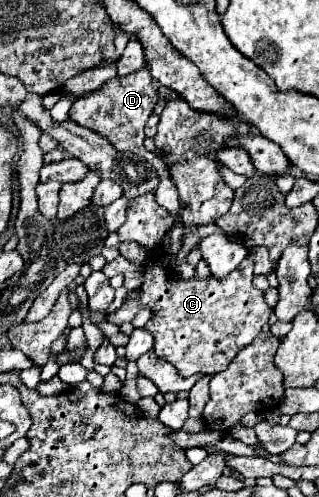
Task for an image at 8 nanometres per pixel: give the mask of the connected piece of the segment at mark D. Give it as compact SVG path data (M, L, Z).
M144 67L136 73L130 73L128 77L114 77L110 81L106 81L100 89L80 97L80 101L76 101L76 105L72 105L72 113L70 119L76 121L80 127L86 129L94 129L94 133L98 133L100 137L108 139L108 143L120 151L120 153L135 153L148 161L156 169L160 175L160 187L154 191L156 201L172 211L172 215L176 217L176 225L182 225L180 221L180 205L178 205L178 193L176 193L176 185L170 179L170 173L164 163L155 153L145 150L144 148L144 125L148 121L148 117L154 113L154 107L158 103L158 91L152 85L152 77L150 77L150 69Z

